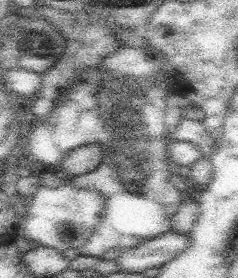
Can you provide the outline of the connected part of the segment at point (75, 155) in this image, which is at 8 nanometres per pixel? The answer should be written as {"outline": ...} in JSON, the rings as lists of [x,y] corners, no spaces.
{"outline":[[[81,146],[81,148],[67,152],[67,156],[61,160],[57,168],[61,168],[61,176],[65,180],[71,180],[75,176],[93,172],[99,166],[101,156],[103,156],[101,146]]]}

